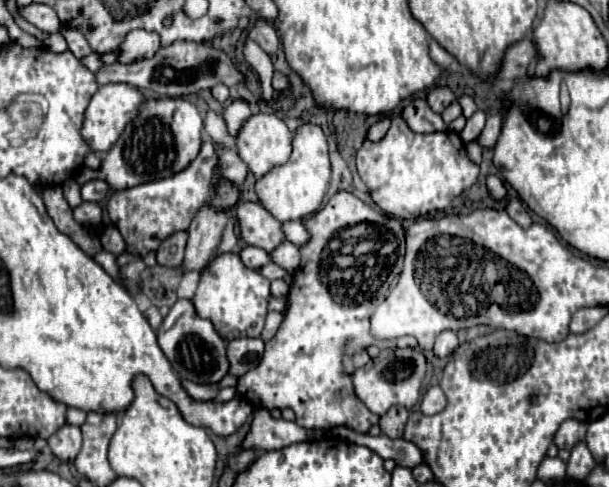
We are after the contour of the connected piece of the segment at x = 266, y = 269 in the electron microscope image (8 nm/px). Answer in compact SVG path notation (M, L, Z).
M268 261L268 263L266 263L266 265L262 265L262 267L258 267L256 271L258 271L260 275L264 275L266 279L270 279L270 281L272 281L272 279L282 277L282 279L286 279L286 281L290 283L290 277L292 277L290 273L286 273L282 267L278 267L278 265L276 265L276 263L272 263L272 261Z

